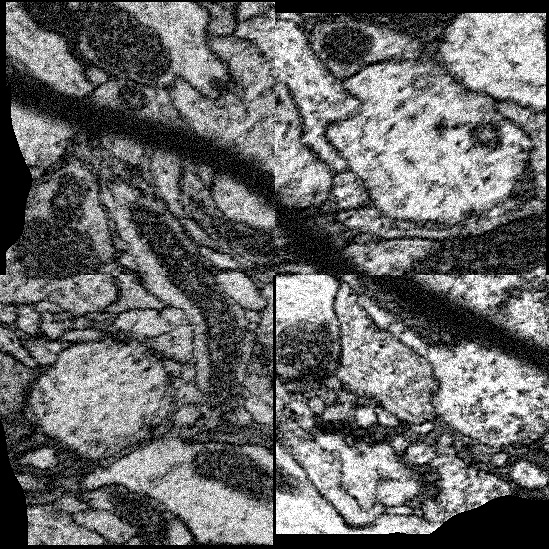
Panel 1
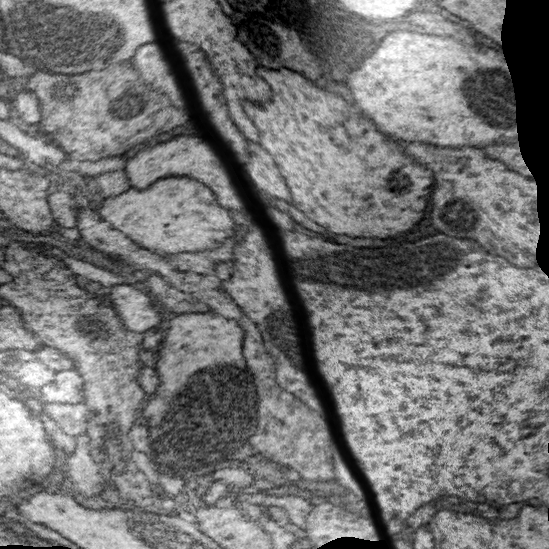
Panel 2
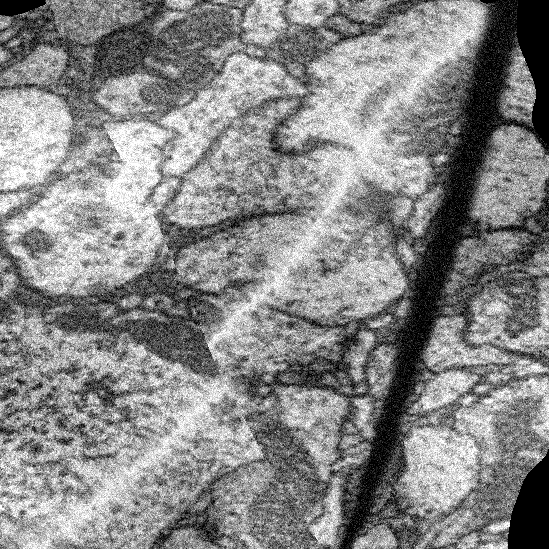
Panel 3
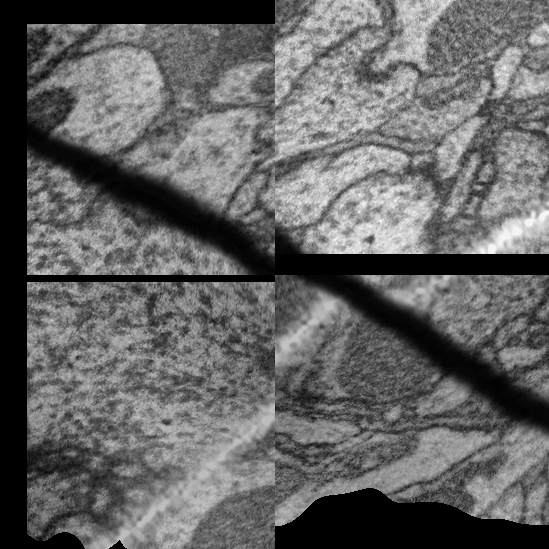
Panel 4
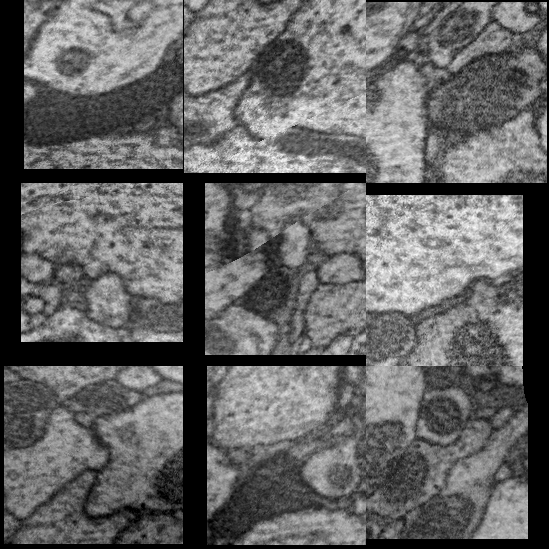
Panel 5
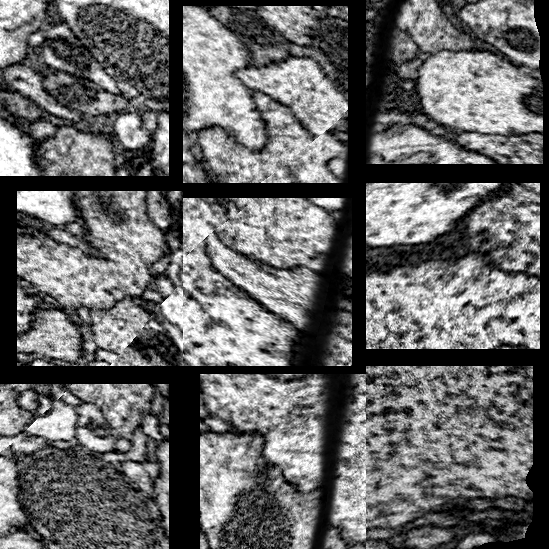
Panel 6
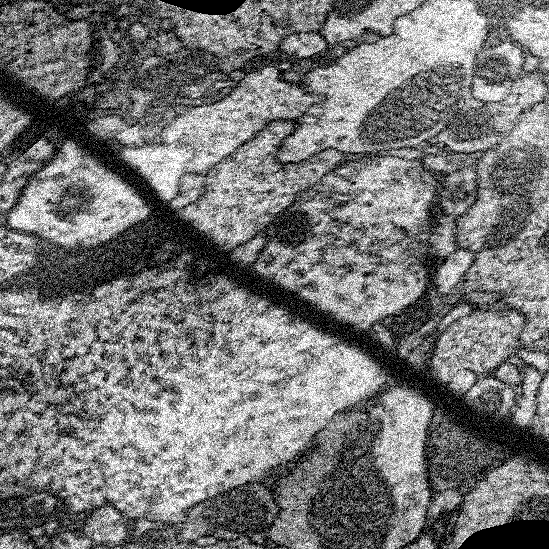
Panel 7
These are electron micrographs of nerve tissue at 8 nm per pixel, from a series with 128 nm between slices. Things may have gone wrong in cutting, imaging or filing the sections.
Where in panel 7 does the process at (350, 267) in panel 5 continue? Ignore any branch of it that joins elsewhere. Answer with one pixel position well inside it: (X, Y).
(461, 310)

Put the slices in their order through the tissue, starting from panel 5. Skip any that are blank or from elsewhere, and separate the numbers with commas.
5, 7, 6, 3, 4, 2, 1

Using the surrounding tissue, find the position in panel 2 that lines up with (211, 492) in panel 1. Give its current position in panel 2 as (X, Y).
(119, 543)

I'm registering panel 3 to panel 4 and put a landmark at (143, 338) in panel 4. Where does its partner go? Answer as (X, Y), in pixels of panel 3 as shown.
(29, 439)

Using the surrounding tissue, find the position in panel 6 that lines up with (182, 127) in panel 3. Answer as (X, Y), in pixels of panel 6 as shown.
(318, 153)

